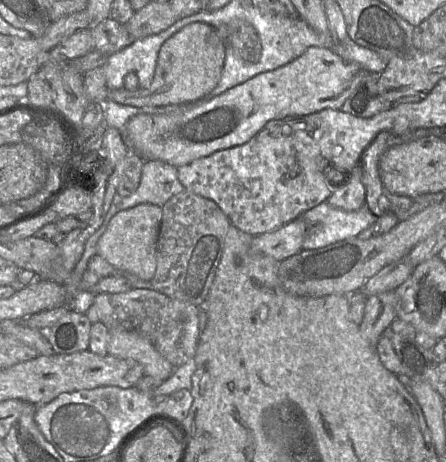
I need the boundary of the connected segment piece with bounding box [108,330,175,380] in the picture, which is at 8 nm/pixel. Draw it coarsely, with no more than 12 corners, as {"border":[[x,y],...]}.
{"border":[[109,332],[108,354],[137,361],[144,376],[167,380],[175,367],[147,338]]}

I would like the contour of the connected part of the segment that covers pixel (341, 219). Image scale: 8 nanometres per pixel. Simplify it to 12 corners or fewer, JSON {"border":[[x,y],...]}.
{"border":[[324,201],[300,218],[302,250],[355,238],[378,217]]}

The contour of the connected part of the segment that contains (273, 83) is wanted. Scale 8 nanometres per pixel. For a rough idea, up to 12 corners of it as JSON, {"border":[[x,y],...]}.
{"border":[[313,46],[125,136],[178,168],[272,120],[341,109],[368,73]]}

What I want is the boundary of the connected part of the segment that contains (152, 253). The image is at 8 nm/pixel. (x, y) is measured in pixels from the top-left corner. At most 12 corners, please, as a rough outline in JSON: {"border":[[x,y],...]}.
{"border":[[161,207],[118,212],[97,254],[120,273],[151,281]]}

